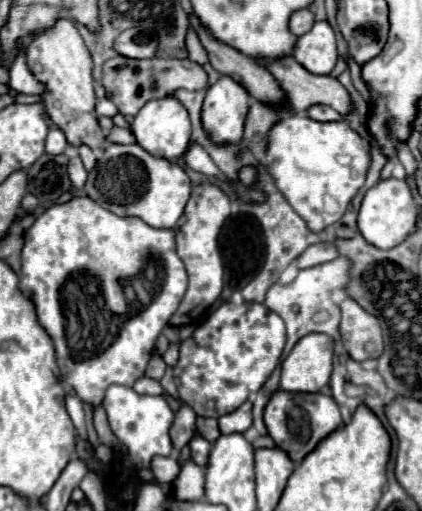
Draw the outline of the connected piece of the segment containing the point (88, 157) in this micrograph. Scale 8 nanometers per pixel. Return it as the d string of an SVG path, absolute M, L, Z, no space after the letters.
M80 144L80 146L78 146L78 154L80 154L86 170L92 170L92 168L94 168L94 162L96 162L96 156L94 156L94 152L90 150L90 146Z

